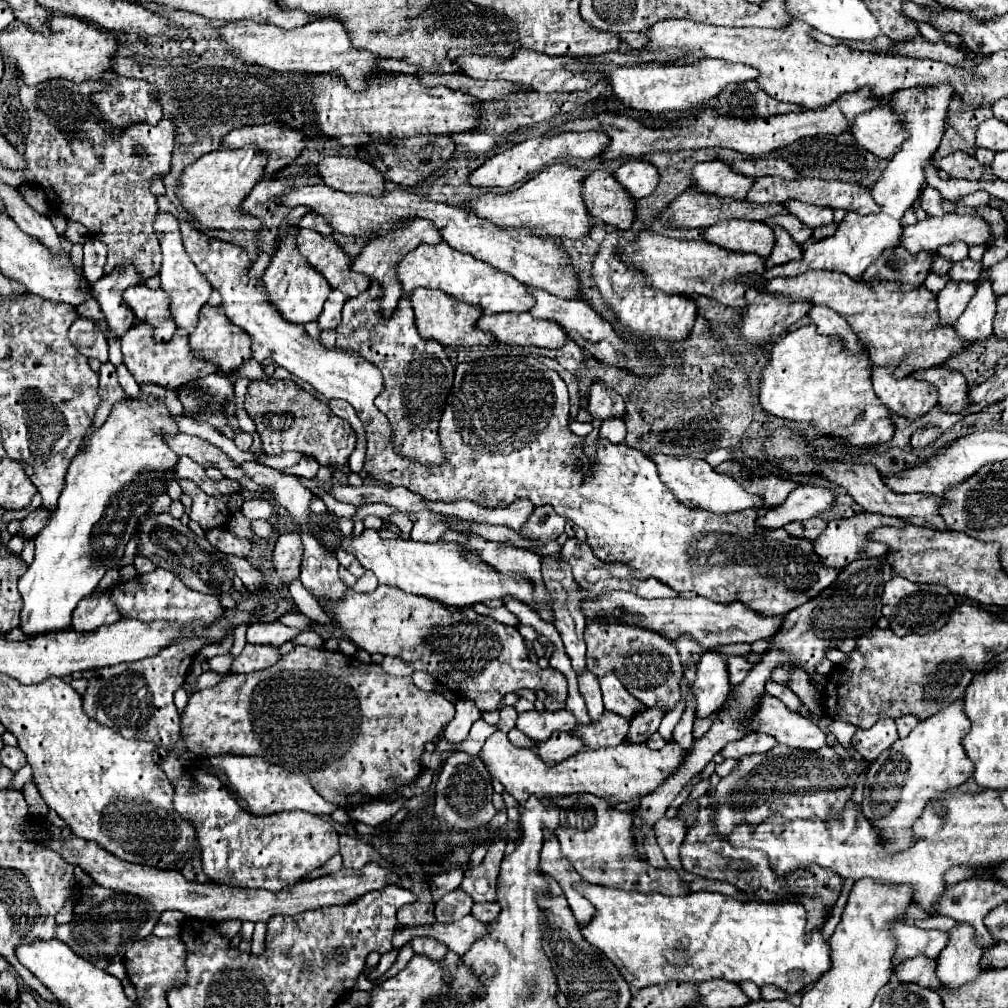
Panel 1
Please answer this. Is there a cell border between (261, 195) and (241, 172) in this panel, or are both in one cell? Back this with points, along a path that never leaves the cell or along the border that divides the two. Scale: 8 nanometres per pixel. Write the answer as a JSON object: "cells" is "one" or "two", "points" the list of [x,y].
{"cells":"two","points":[[258,231],[262,227],[262,221],[252,215],[241,213],[240,206],[247,198],[247,195],[253,190],[253,187],[265,177]]}

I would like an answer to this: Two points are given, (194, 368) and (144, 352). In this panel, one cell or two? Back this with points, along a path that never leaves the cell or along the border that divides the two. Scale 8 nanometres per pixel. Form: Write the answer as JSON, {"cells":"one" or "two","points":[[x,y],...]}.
{"cells":"one","points":[[161,377],[152,361]]}

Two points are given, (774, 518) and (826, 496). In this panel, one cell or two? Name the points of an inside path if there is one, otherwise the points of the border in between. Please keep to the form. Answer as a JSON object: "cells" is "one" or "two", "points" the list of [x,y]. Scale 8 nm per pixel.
{"cells":"one","points":[[800,513]]}

